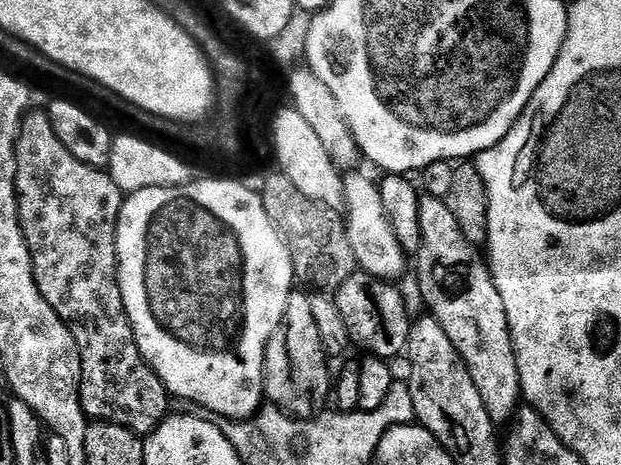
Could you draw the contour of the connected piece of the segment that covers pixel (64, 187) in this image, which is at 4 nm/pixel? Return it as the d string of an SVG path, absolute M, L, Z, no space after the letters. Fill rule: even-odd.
M31 113L25 121L24 133L18 139L18 196L20 209L26 231L26 240L29 242L30 249L34 255L34 265L37 270L40 292L46 297L50 307L67 323L73 324L80 335L82 345L82 410L86 413L87 419L111 422L117 426L128 428L133 434L149 436L157 430L162 421L171 413L172 407L170 407L170 402L172 403L172 395L163 384L162 378L154 371L154 367L143 356L141 348L138 347L138 337L134 334L134 325L130 323L130 317L124 304L122 286L118 283L118 272L120 269L118 265L118 222L122 219L124 191L114 183L113 177L105 169L98 169L78 160L61 142L57 132L54 130L54 124L50 122L49 117L45 113L33 114Z

